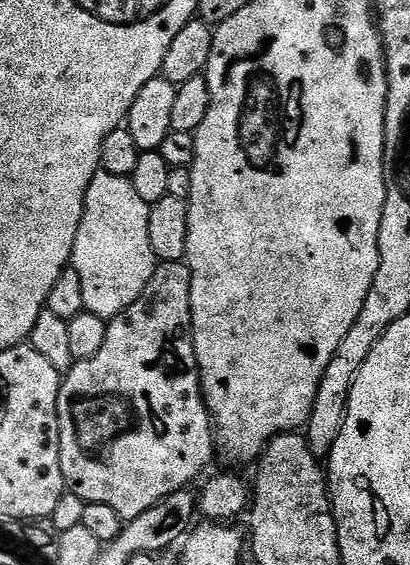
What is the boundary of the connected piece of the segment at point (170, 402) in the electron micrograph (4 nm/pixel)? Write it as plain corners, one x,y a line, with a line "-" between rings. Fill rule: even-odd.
160,262
154,276
150,276
150,284
142,292
142,296
126,312
108,322
106,344
90,360
73,361
68,372
63,375
58,392
58,436
60,437
60,463
67,493
78,496
85,504
106,504
106,508
114,508
118,516
131,520
142,516
154,504
158,504
166,496
191,487
196,474
200,474
214,458
214,427
212,418
204,406
204,394
200,391
200,369
194,356
192,343
192,313
190,312
190,280
192,274
184,262

